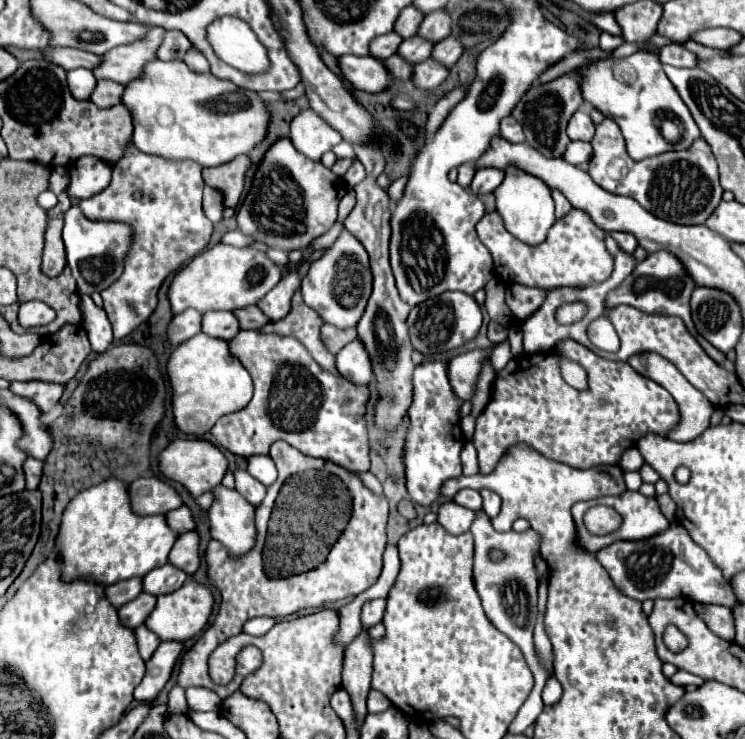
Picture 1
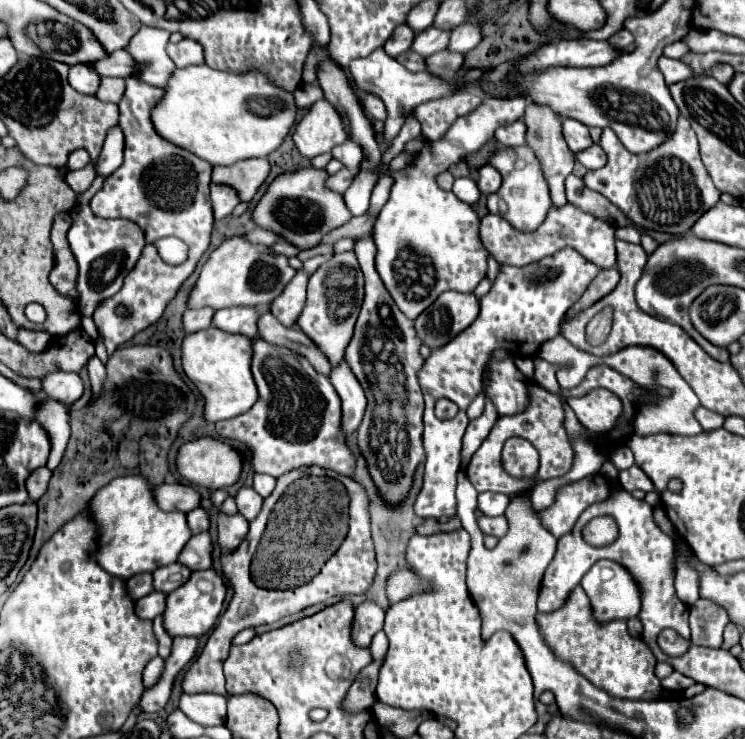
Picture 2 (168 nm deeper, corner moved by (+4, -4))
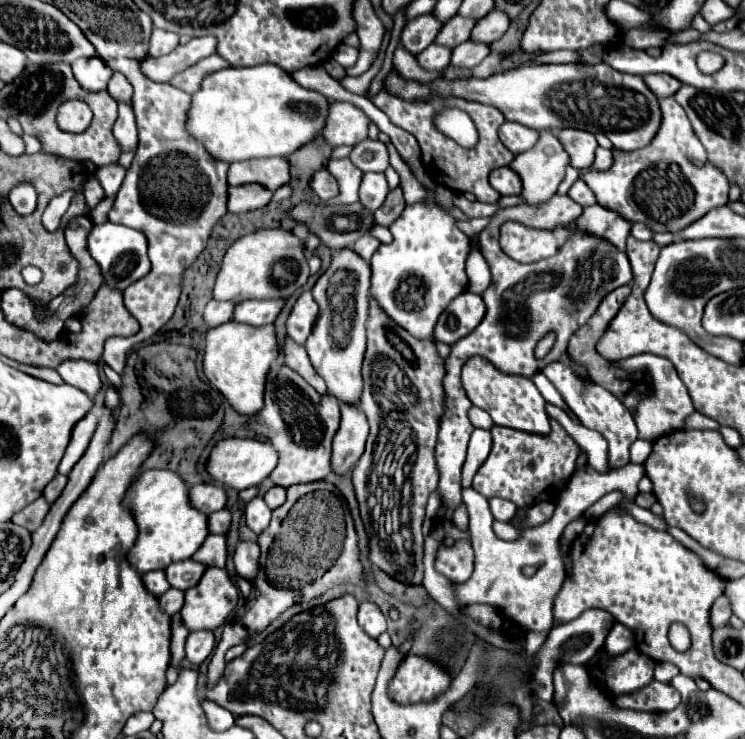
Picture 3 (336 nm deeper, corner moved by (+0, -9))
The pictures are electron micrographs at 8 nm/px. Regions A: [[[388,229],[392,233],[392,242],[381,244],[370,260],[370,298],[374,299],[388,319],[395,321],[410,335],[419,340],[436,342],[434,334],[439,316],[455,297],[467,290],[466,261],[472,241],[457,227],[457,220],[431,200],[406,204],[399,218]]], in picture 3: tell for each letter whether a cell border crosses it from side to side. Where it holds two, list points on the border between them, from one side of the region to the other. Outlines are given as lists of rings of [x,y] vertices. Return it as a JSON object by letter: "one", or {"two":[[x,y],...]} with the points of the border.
{"A":"one"}

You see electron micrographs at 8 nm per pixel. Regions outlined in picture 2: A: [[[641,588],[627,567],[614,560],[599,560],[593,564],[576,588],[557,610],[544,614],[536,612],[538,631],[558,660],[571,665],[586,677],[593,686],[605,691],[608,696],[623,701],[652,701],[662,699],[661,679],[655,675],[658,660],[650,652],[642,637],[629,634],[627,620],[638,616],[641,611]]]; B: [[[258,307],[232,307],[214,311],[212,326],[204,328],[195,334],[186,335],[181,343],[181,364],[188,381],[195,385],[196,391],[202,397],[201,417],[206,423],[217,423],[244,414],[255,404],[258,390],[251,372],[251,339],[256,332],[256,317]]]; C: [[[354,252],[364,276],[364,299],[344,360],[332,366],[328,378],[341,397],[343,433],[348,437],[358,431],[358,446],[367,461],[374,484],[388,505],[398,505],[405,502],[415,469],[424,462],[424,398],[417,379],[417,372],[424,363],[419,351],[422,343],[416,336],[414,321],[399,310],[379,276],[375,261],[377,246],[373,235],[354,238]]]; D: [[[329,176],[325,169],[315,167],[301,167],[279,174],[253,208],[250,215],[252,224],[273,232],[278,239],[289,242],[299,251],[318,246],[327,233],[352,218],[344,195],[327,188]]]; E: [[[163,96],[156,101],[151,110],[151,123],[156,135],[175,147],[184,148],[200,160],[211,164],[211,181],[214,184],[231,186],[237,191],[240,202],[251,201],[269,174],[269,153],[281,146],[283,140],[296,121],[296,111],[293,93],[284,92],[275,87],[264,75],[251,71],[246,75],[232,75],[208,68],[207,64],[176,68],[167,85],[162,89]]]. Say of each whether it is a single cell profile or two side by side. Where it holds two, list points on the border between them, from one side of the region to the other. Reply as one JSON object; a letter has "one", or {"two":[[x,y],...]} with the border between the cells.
{"A":{"two":[[580,584],[590,599],[593,614],[598,620],[621,618],[625,621]]},"B":{"two":[[212,325],[227,332],[244,335],[250,339]]},"C":{"two":[[344,358],[360,383],[367,400],[365,410],[357,427],[358,430]]},"D":"one","E":{"two":[[267,157],[238,159],[233,163],[227,165],[218,164],[214,167]]}}

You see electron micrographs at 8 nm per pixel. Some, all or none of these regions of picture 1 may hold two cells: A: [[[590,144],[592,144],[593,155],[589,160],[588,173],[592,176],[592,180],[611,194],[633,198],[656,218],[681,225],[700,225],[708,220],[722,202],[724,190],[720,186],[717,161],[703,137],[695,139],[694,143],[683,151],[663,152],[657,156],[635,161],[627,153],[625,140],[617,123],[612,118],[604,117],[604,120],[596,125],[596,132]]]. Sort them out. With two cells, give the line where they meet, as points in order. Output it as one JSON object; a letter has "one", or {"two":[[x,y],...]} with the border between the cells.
{"A":"one"}

